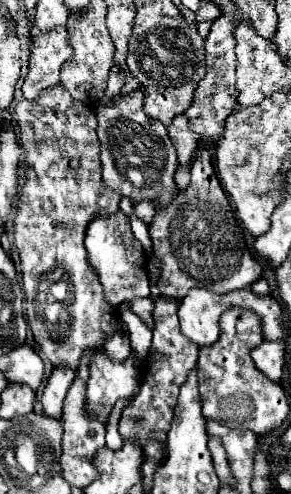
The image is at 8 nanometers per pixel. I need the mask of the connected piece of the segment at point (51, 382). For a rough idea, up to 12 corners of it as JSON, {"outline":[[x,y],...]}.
{"outline":[[54,367],[42,393],[44,413],[60,419],[76,371]]}

